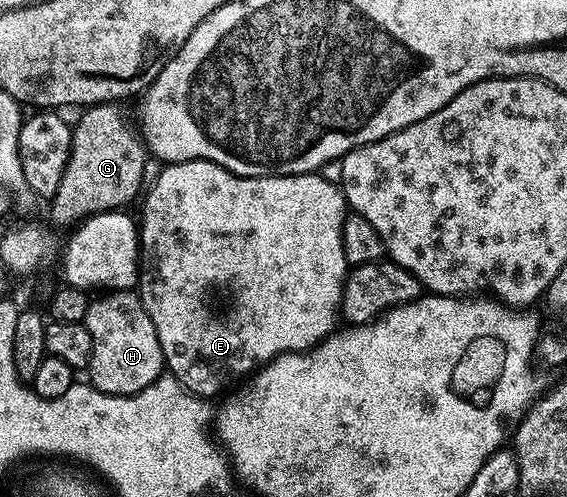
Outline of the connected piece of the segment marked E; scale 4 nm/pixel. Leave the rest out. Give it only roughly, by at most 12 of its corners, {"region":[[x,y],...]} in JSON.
{"region":[[174,162],[139,297],[168,373],[338,329],[347,203],[320,172]]}

